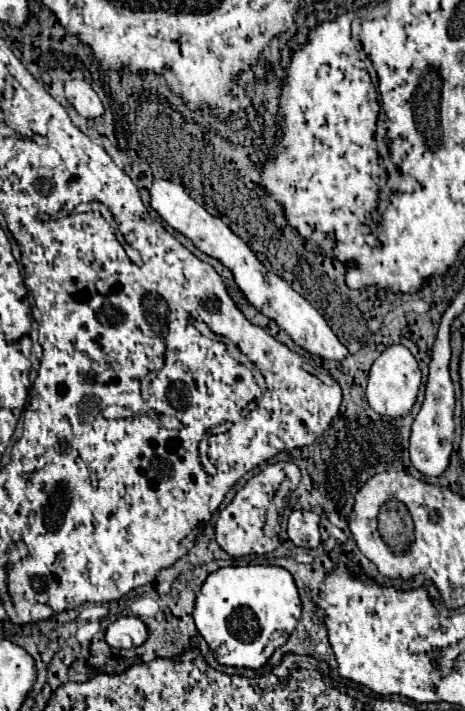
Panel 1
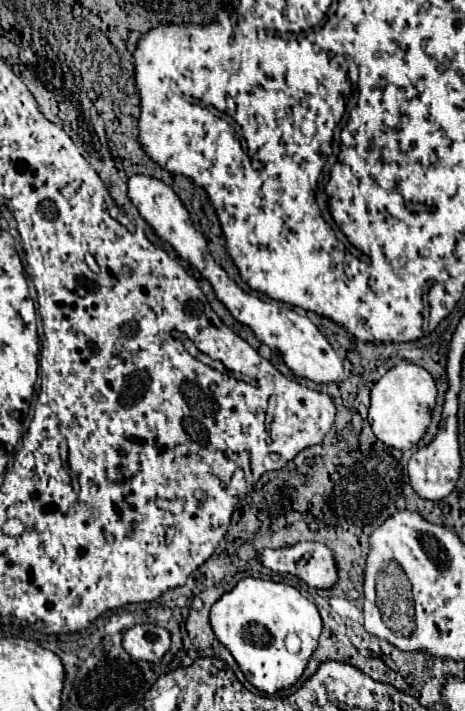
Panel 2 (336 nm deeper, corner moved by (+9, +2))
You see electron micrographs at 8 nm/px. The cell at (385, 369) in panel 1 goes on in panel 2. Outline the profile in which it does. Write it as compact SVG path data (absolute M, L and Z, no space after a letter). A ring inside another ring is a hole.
M402 360L398 366L388 370L374 384L374 388L370 392L372 404L370 404L368 422L370 422L376 438L396 450L408 450L408 448L416 446L424 438L424 434L430 426L432 408L436 406L436 396L438 396L438 390L436 390L434 378L424 368Z

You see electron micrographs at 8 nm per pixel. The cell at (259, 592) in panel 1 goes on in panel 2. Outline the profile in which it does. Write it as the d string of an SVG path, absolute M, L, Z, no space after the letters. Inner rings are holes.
M244 578L232 592L224 594L212 606L210 624L216 638L238 662L246 680L266 694L290 688L300 680L322 634L318 608L296 588L256 578Z

